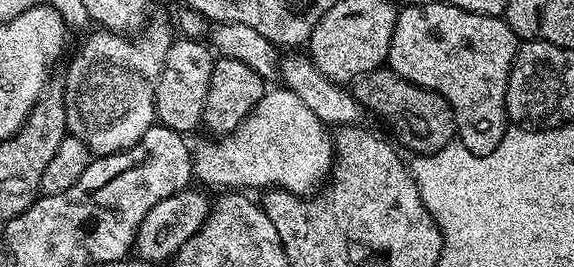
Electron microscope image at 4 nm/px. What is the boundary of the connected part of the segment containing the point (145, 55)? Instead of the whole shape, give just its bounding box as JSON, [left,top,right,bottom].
[62,22,174,155]

